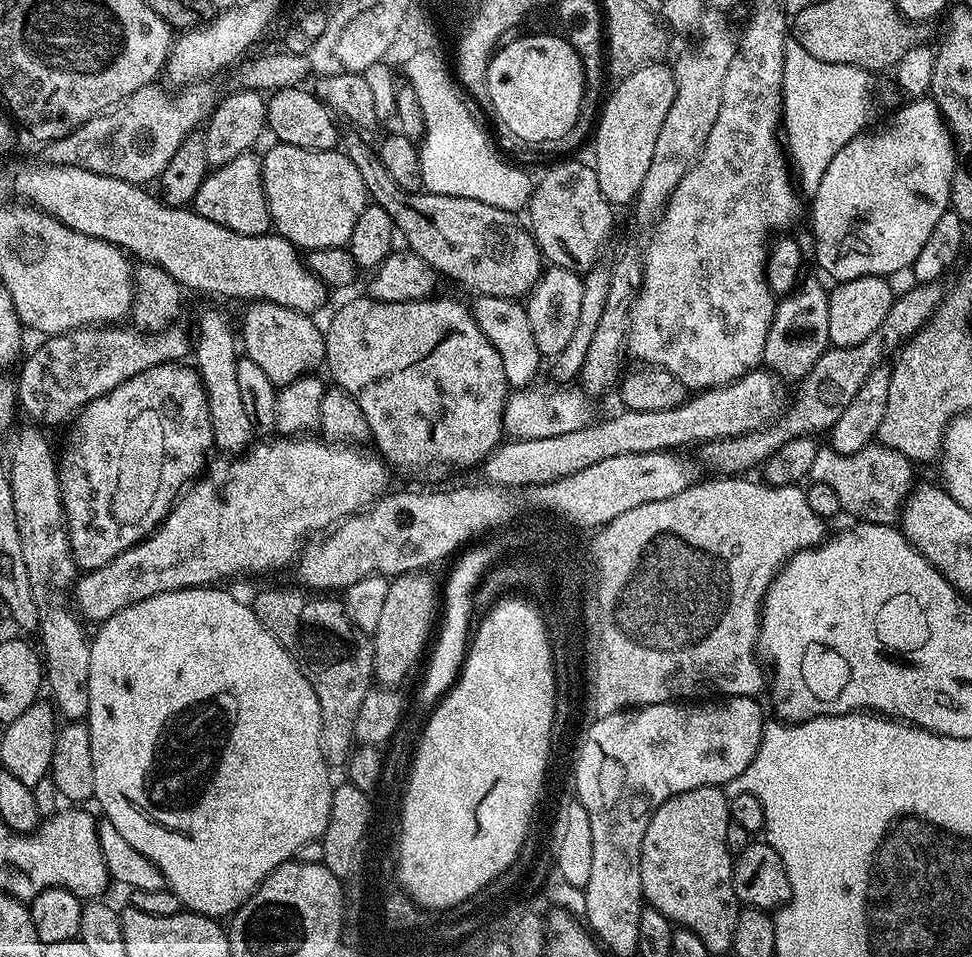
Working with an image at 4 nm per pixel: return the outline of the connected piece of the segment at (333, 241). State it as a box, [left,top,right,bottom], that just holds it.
[262,142,370,250]

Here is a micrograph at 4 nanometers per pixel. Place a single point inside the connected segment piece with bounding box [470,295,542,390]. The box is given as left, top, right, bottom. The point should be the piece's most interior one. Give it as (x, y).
(505, 321)

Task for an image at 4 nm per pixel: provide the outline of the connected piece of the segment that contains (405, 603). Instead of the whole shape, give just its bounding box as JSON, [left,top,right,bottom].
[370,574,438,686]

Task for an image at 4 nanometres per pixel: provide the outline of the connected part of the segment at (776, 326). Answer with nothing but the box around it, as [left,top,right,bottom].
[763,280,830,382]

